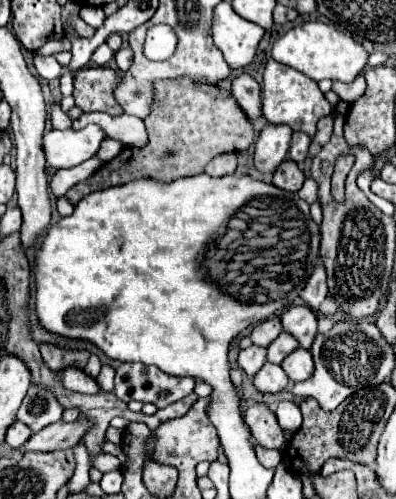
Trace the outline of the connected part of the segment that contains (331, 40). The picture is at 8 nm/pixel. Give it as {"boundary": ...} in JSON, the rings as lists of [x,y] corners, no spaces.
{"boundary":[[[308,21],[304,25],[296,25],[286,35],[276,39],[272,47],[272,57],[284,65],[302,71],[314,81],[330,79],[350,83],[356,79],[356,75],[360,75],[360,71],[366,67],[368,61],[368,53],[361,44],[357,36],[346,29],[340,29],[332,22]]]}

